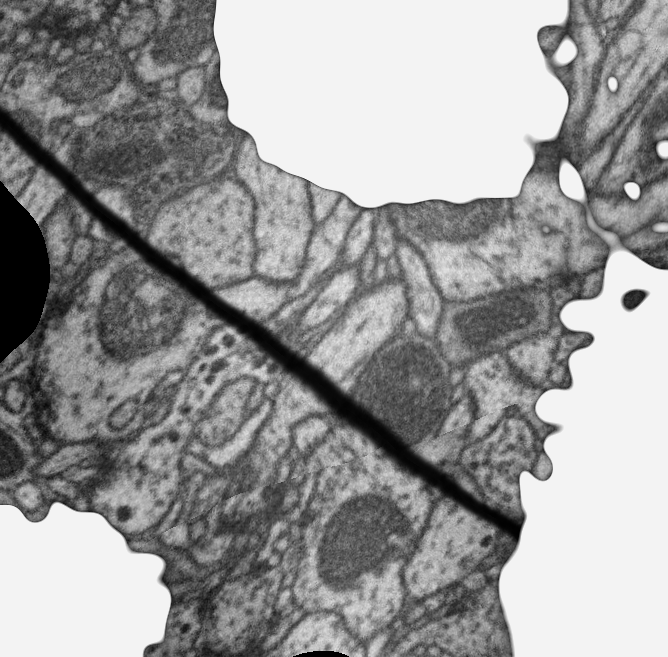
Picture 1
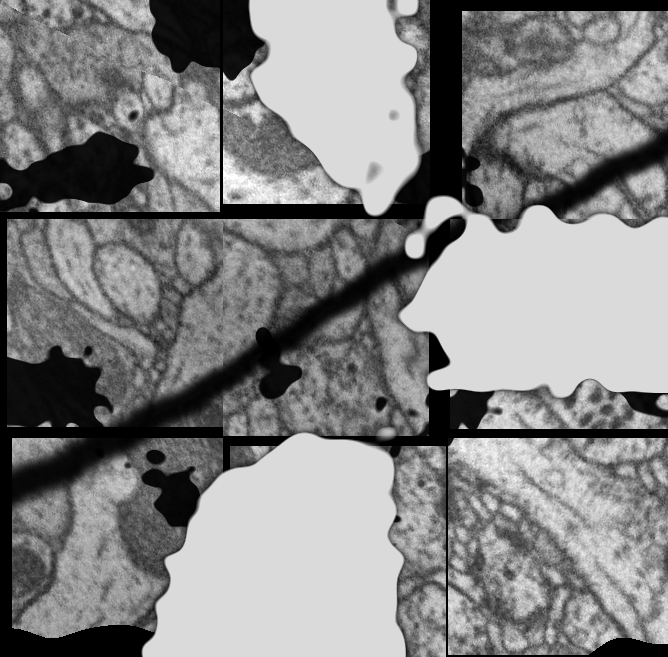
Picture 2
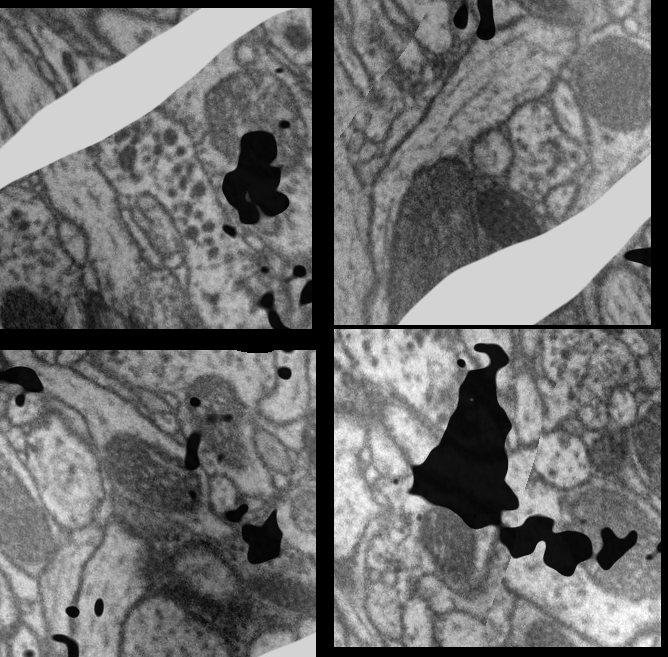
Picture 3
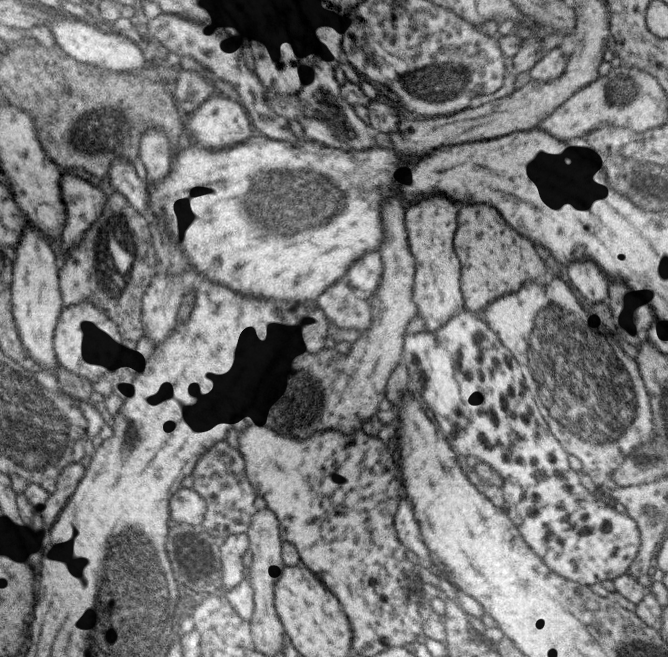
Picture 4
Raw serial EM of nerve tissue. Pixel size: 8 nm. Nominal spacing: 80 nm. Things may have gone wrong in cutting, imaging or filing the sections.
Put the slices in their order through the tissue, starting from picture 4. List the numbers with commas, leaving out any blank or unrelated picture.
4, 2, 3, 1

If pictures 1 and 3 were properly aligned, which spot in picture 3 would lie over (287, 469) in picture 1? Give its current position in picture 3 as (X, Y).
(90, 267)

